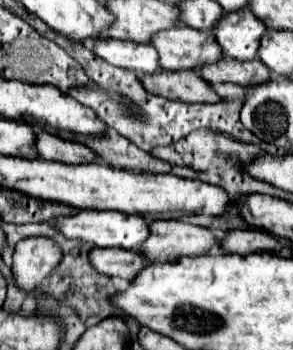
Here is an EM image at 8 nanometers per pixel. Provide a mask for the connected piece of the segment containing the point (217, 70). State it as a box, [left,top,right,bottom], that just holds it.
[202,58,270,86]

